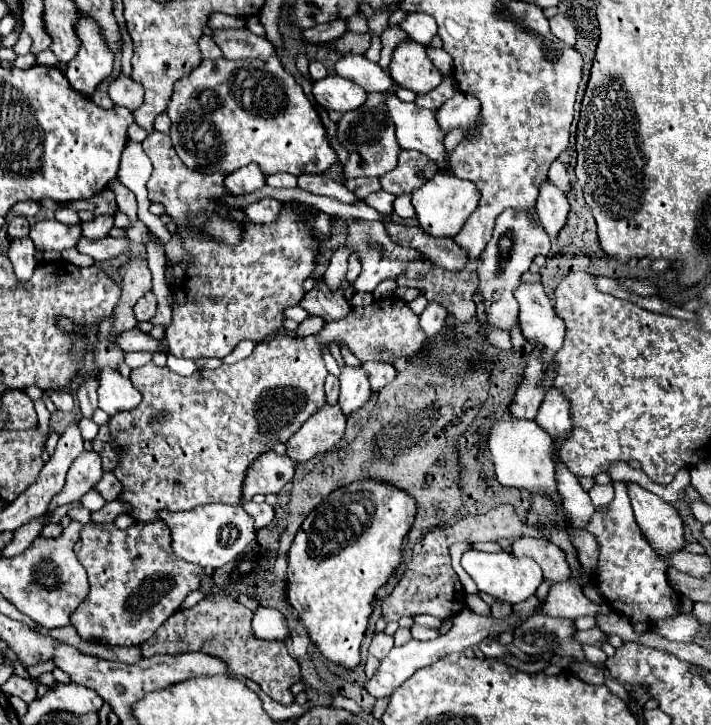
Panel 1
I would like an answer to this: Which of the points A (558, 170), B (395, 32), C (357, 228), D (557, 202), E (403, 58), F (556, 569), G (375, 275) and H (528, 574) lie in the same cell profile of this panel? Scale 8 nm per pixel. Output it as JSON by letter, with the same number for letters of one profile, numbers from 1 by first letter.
{"A":1,"B":2,"C":3,"D":4,"E":5,"F":6,"G":3,"H":7}

